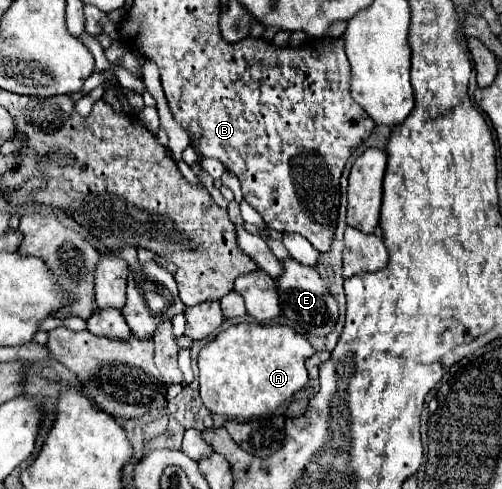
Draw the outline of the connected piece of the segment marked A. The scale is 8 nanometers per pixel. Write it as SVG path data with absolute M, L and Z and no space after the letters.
M236 324L228 330L220 332L212 342L208 342L198 356L198 368L200 368L200 398L202 404L212 412L220 416L230 418L260 418L264 414L274 412L280 404L290 400L298 390L302 390L308 382L306 372L306 358L314 354L314 348L310 342L294 332L290 326L282 324Z

